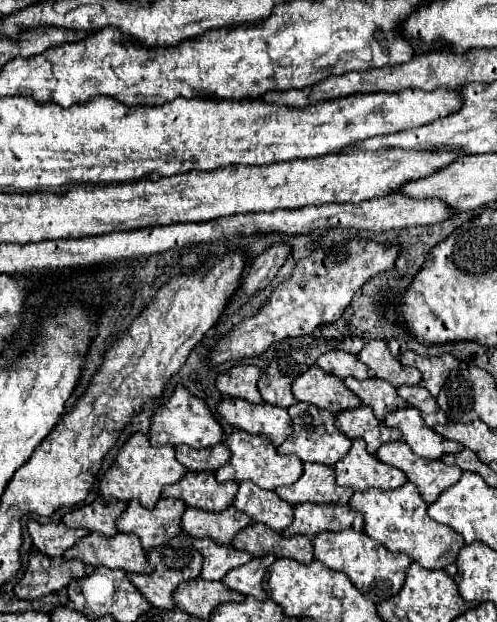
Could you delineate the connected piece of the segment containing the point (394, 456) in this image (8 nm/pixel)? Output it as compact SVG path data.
M389 441L377 451L377 459L401 469L411 483L417 485L425 503L433 503L447 487L457 483L461 469L445 465L439 459L425 459L411 451L405 441Z

